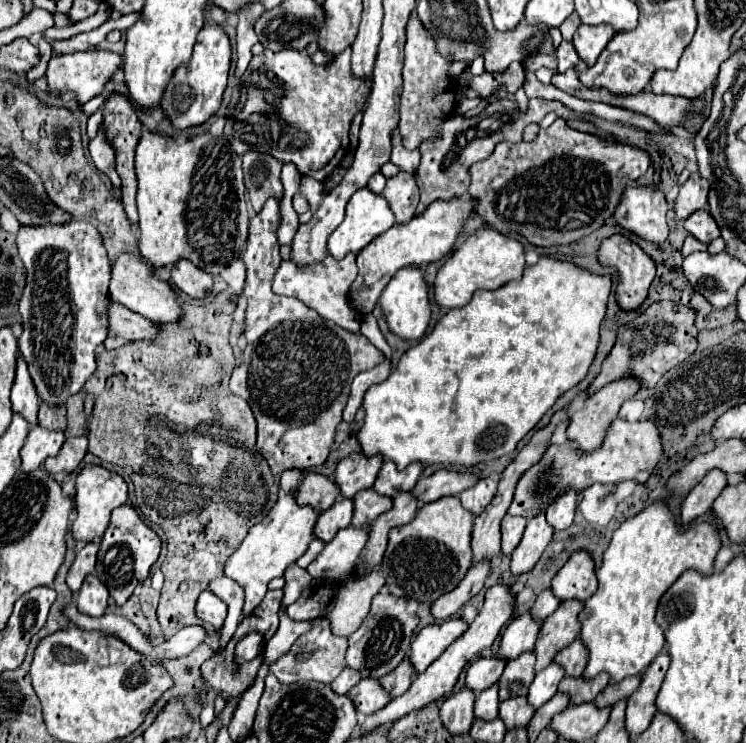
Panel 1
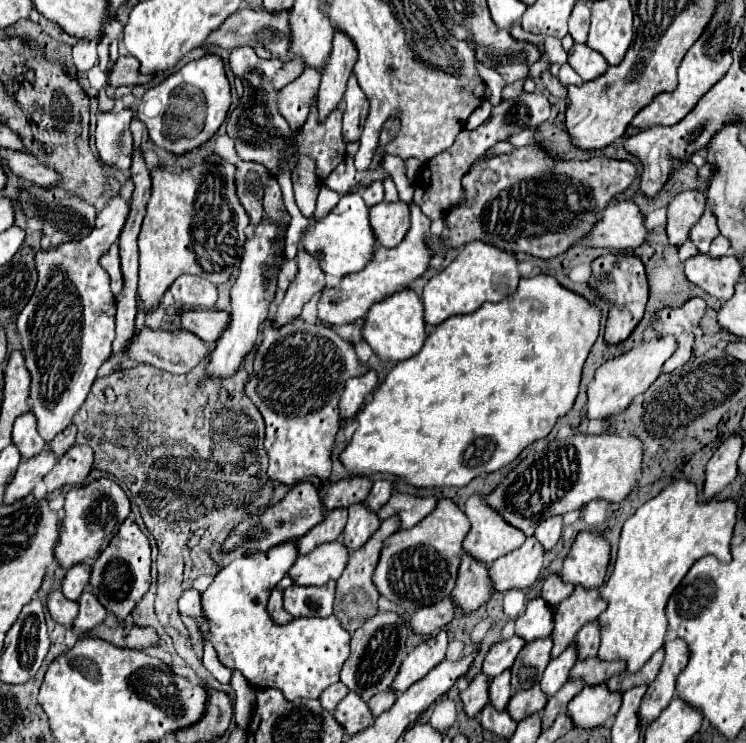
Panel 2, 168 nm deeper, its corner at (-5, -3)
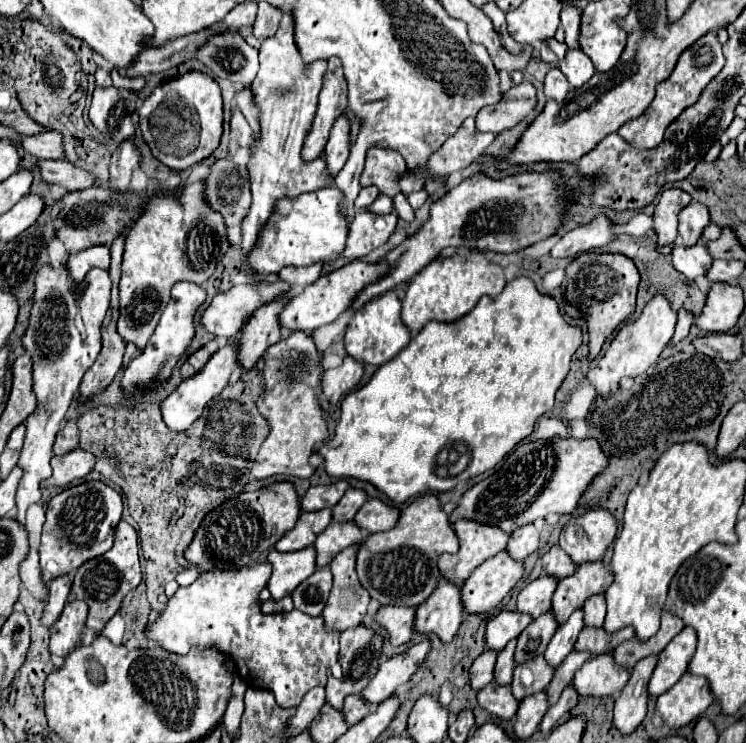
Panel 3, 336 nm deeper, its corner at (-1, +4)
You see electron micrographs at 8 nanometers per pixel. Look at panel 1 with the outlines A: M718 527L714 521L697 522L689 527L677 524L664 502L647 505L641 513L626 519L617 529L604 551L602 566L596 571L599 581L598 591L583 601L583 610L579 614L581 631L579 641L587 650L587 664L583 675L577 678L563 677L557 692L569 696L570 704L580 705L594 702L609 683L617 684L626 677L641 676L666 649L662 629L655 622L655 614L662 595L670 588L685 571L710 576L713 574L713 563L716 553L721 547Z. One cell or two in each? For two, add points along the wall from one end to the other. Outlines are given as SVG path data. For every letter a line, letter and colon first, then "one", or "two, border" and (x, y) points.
A: two, border (581, 675), (584, 679), (589, 680), (600, 672), (604, 672), (610, 682)

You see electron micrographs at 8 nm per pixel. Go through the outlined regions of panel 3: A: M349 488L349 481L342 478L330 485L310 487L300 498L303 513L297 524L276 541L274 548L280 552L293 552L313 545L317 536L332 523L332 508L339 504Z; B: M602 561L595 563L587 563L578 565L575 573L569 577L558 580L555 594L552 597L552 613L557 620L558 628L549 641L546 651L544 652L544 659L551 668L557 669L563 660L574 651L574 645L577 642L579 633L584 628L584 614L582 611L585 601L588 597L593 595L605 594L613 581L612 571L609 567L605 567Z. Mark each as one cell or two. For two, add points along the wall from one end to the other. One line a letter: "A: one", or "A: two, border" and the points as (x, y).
A: two, border (331, 508), (325, 507), (303, 512)
B: two, border (581, 609), (576, 609), (563, 624), (558, 626)

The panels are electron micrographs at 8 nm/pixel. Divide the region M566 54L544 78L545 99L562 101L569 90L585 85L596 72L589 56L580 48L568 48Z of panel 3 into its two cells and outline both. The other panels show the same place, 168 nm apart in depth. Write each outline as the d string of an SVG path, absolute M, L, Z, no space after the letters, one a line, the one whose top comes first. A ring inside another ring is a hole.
M568 48L565 58L556 64L567 77L570 90L585 85L596 72L589 56L580 48Z
M557 64L552 67L544 78L544 96L545 99L562 101L567 97L570 86L568 85L567 77L564 77L563 71L559 69Z

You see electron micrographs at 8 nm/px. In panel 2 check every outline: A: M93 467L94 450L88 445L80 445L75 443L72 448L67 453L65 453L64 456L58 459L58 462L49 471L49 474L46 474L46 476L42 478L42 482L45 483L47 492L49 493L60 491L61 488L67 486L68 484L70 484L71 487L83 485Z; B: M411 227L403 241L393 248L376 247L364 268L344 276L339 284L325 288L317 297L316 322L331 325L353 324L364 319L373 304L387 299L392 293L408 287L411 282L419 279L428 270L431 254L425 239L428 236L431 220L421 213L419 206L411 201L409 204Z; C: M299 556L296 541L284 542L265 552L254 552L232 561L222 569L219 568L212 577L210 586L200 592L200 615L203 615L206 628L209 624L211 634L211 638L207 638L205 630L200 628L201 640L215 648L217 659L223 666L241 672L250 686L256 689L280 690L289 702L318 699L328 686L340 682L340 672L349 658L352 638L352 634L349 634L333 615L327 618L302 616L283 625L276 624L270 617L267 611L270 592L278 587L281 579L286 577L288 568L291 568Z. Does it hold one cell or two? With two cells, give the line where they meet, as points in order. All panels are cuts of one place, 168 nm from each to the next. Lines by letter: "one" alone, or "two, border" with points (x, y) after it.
A: one
B: one
C: one

